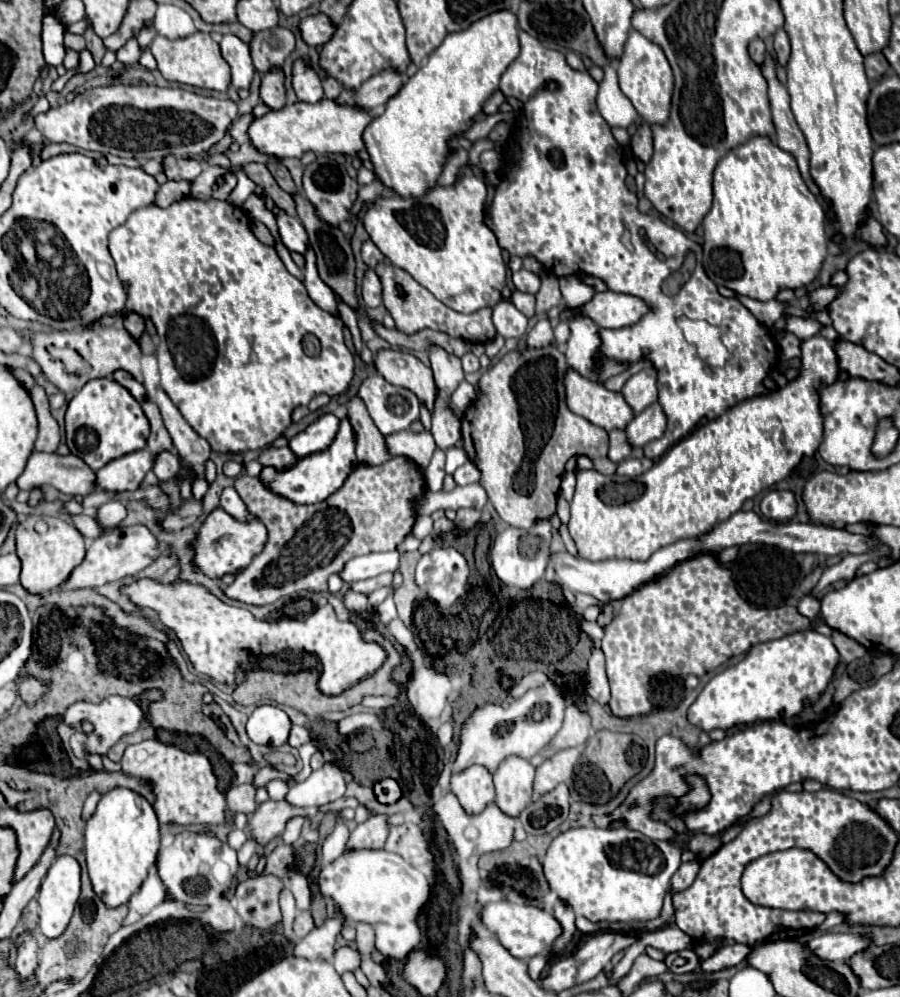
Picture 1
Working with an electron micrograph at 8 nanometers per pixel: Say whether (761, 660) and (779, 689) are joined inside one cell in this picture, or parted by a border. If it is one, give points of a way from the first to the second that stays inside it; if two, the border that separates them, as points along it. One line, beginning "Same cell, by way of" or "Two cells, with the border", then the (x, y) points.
Same cell, by way of (761, 681)

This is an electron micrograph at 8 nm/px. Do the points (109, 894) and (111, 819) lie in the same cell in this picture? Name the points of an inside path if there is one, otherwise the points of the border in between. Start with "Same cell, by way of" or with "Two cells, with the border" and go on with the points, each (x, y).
Same cell, by way of (113, 857)

